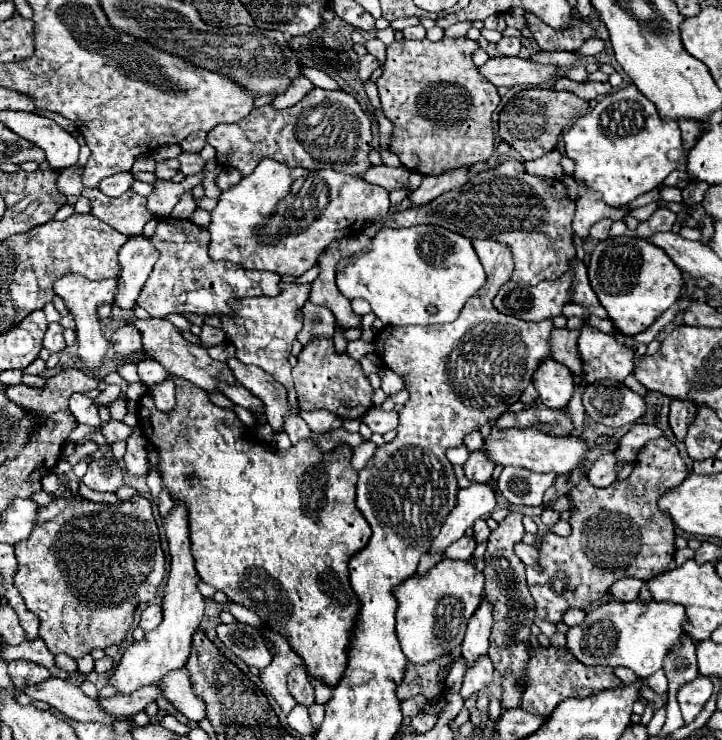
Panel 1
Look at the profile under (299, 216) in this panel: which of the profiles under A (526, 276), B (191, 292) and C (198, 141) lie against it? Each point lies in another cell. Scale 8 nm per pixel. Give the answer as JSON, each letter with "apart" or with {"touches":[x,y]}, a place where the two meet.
{"A":{"touches":[375,221]},"B":{"touches":[208,249]},"C":"apart"}

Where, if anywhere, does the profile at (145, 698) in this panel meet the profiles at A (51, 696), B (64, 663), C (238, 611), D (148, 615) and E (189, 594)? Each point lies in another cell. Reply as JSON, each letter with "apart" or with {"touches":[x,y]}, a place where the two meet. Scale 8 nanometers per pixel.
{"A":{"touches":[106,709]},"B":"apart","C":"apart","D":"apart","E":{"touches":[138,690]}}

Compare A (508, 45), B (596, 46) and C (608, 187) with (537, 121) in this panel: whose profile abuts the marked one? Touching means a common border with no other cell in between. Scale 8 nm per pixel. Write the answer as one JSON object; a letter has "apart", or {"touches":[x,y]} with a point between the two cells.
{"A":"apart","B":"apart","C":{"touches":[573,121]}}

